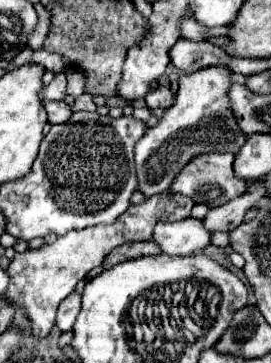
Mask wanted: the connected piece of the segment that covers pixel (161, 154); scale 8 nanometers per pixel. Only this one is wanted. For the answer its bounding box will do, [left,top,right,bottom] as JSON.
[134,65,246,197]

